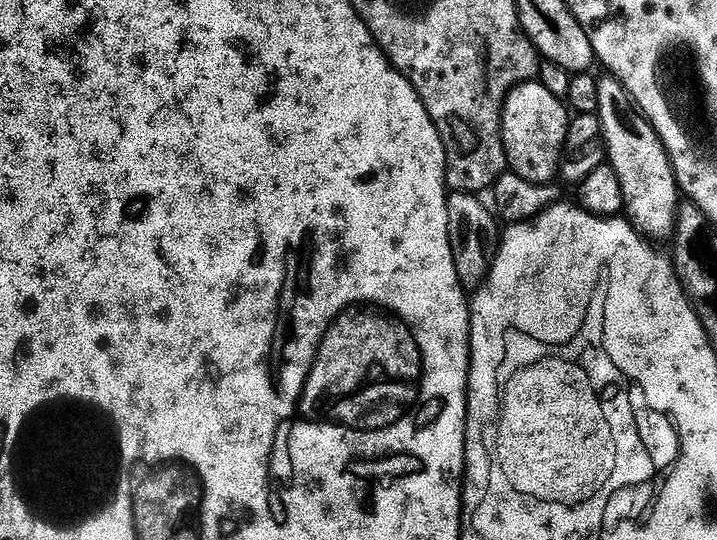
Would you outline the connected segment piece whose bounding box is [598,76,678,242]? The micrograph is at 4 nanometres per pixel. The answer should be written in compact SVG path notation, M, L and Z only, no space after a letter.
M614 78L599 79L600 125L604 131L607 163L611 164L618 182L622 182L624 212L633 228L649 241L664 240L676 231L678 185L672 163L654 126L645 119L632 97Z

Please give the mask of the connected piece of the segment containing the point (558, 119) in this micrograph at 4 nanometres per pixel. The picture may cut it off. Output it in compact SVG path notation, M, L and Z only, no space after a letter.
M529 82L513 88L504 103L504 117L500 119L500 133L511 172L518 174L518 178L526 178L526 182L551 185L562 168L569 123L570 112L565 101L550 94L542 83Z

